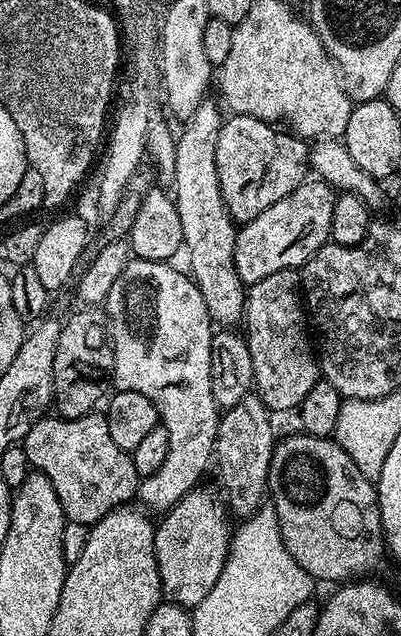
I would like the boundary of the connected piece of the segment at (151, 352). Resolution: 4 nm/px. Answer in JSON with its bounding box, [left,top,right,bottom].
[103,260,219,515]

